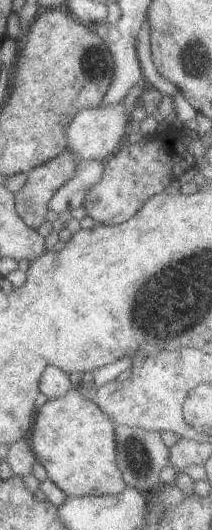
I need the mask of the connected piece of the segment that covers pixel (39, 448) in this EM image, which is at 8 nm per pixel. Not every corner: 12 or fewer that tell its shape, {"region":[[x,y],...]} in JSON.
{"region":[[73,386],[27,440],[66,496],[118,494],[114,424]]}

